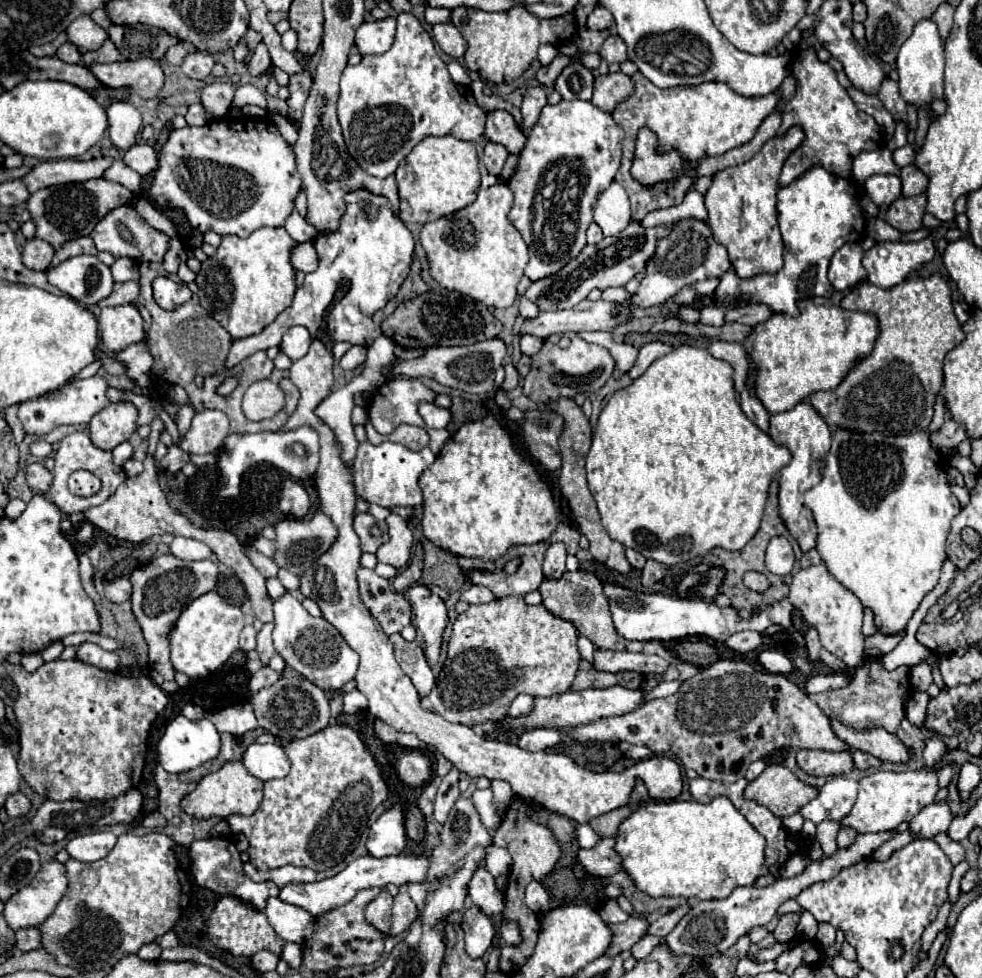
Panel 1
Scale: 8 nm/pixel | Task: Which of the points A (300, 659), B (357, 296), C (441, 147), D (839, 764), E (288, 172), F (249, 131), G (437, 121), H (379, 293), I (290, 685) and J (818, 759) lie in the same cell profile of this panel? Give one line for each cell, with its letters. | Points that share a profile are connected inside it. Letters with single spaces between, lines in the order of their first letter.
A
B H
C
D J
E F
G
I

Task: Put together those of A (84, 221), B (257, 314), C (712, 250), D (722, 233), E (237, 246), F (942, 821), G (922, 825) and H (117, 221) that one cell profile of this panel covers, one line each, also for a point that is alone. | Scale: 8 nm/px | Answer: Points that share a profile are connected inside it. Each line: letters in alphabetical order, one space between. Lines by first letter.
A
B E
C
D
F G
H

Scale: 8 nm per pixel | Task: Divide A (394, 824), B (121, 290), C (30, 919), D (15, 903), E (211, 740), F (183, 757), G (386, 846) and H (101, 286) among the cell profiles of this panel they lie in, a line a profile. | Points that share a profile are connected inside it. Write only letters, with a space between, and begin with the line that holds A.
A G
B
C D
E F
H

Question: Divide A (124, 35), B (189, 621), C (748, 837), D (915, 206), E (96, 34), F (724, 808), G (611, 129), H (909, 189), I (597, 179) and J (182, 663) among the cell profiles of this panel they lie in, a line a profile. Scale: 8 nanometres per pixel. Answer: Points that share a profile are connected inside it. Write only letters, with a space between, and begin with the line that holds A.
A
B J
C F
D
E
G I
H

